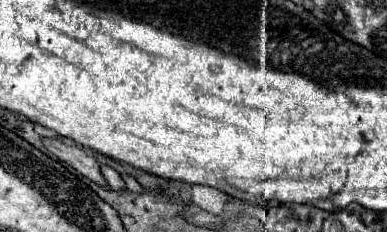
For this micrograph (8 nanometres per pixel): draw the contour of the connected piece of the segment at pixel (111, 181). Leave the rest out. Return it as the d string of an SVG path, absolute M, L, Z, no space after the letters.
M100 165L100 171L102 171L104 179L108 181L108 185L110 185L112 189L124 189L124 187L126 187L124 181L122 181L122 177L120 177L120 173L114 171L112 167L108 167L108 165Z

